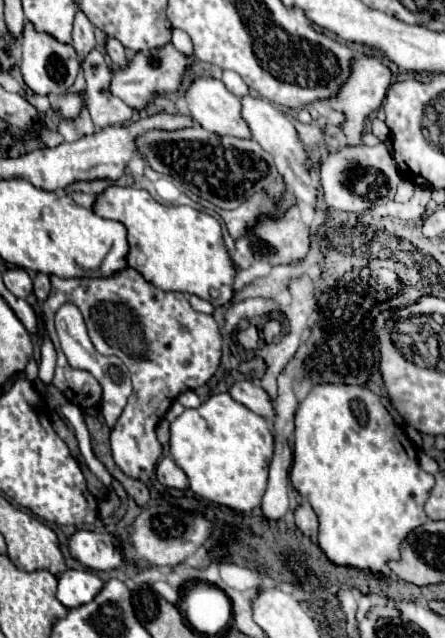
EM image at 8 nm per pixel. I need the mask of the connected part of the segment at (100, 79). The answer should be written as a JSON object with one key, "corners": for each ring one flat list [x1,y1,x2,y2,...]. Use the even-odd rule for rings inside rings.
{"corners":[[93,48,81,62,85,80,87,80,87,108,89,114,93,118,93,124,97,128,107,128,107,126,115,126,115,124,125,124,133,118,133,108,127,106,123,100,119,100,117,96,111,96,111,92,107,92,107,84,111,84,111,66,105,60,105,56]]}

